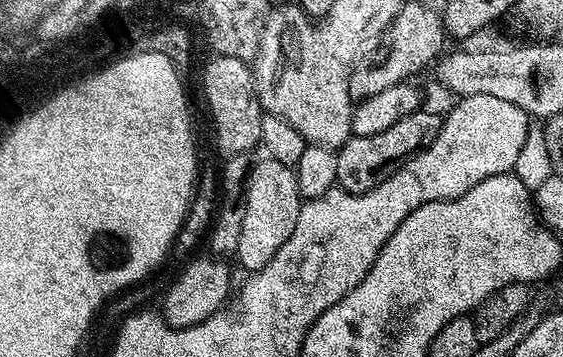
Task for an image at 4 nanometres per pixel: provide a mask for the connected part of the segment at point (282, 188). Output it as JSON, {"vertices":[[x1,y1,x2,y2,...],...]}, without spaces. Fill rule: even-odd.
{"vertices":[[264,159,248,170,247,180,243,185,243,225,239,227,239,241,235,260,248,271,262,269,291,239,303,198,299,191,297,174,292,168,272,159]]}

